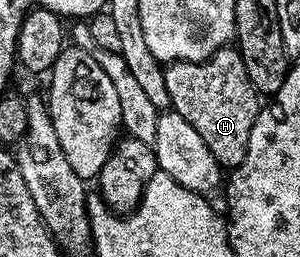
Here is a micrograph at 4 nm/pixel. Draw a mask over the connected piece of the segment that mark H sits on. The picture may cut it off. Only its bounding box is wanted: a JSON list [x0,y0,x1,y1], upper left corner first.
[163,47,261,170]

